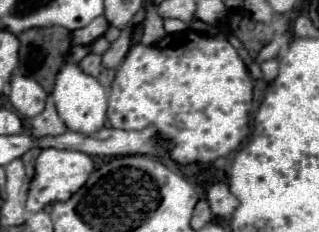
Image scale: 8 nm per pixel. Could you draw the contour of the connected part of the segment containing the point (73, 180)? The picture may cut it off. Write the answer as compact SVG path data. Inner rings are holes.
M42 149L42 153L36 159L36 175L30 183L28 191L28 211L42 211L46 203L56 203L56 201L66 201L70 199L90 177L94 171L94 161L80 151L62 151L62 149Z

